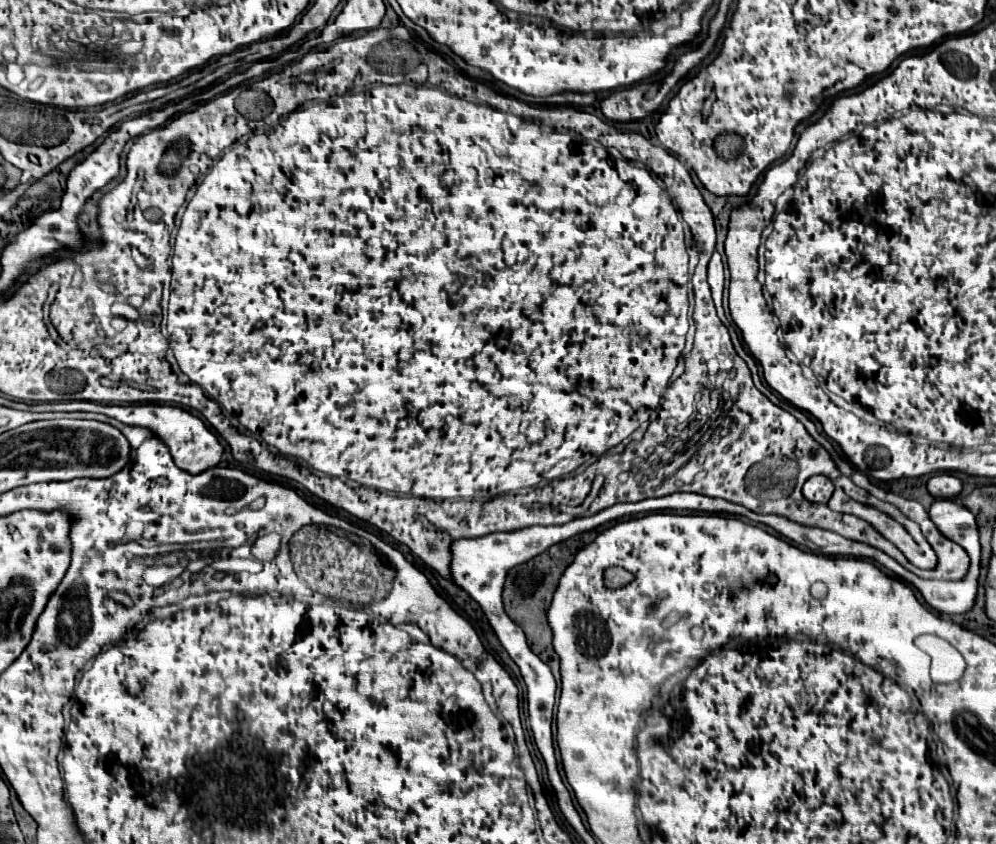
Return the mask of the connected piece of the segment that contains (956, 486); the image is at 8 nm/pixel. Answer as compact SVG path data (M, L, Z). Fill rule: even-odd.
M947 473L933 475L927 481L927 491L933 497L955 497L961 493L961 481L953 475L947 475Z

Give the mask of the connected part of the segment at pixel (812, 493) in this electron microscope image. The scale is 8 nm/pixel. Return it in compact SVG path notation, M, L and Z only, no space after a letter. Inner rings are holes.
M813 475L803 485L803 497L813 503L827 503L833 495L833 483L825 475Z

